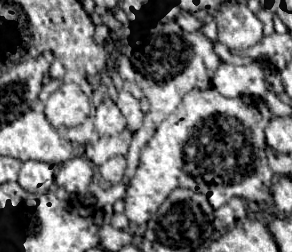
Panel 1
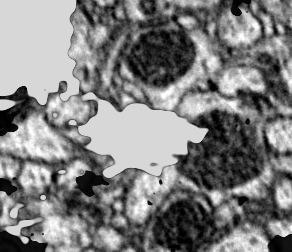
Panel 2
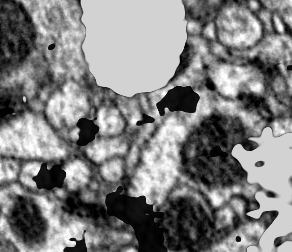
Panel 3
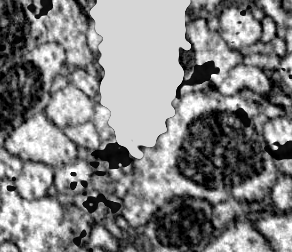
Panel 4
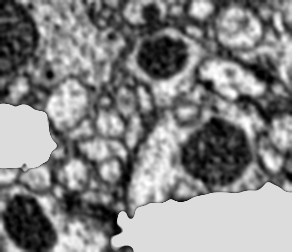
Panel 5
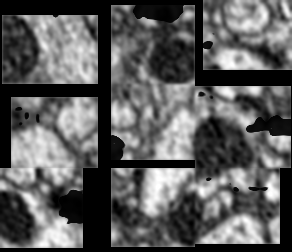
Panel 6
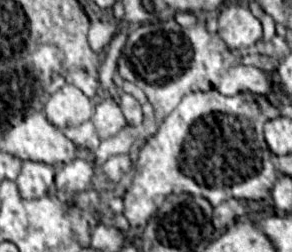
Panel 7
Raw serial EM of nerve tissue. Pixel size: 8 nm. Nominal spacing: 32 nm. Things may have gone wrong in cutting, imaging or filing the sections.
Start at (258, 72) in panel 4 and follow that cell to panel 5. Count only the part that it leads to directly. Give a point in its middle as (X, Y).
(228, 77)

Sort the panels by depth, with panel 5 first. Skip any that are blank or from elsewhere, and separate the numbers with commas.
5, 6, 3, 1, 2, 7, 4

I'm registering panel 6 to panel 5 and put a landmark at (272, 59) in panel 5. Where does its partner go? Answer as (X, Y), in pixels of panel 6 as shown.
(280, 45)

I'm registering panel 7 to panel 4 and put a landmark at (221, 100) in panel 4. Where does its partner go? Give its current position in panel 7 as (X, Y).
(221, 100)

